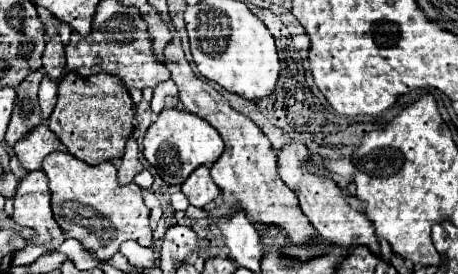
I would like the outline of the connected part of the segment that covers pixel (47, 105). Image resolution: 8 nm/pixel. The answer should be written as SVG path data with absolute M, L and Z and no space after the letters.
M45 75L41 81L41 87L39 87L39 105L43 111L43 119L47 119L51 115L55 101L57 101L57 83L49 75Z

